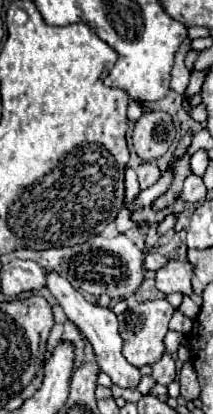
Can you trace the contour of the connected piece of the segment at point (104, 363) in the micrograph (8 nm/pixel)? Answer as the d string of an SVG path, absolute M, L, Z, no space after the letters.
M47 271L47 289L55 295L59 305L67 313L67 317L83 331L83 335L93 345L93 351L99 355L99 361L97 361L99 369L105 371L115 385L127 387L127 389L137 389L137 385L141 381L141 373L139 373L137 367L129 365L127 359L121 355L121 335L119 335L119 329L117 329L115 313L107 307L97 307L97 305L85 301L85 297L77 289L73 289L73 285L55 271Z

